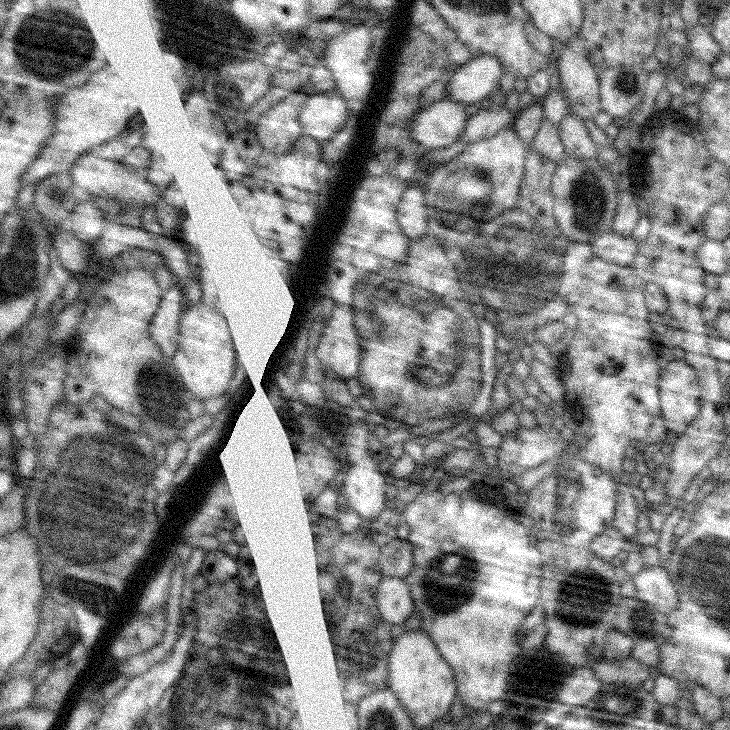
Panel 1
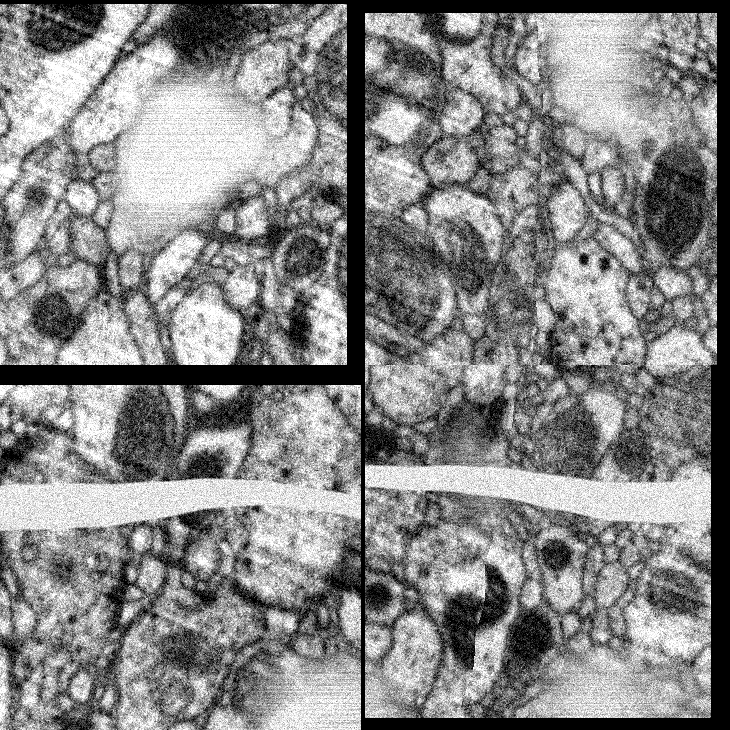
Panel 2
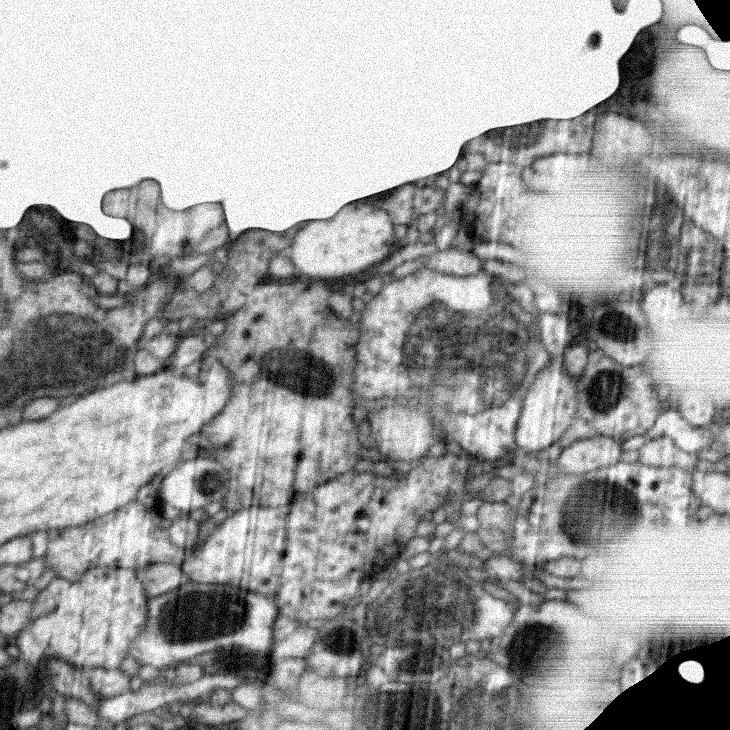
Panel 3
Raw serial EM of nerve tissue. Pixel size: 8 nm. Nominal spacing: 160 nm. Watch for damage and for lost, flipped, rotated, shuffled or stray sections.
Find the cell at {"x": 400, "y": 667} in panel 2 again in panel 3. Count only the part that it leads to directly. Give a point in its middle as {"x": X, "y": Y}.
{"x": 307, "y": 559}

